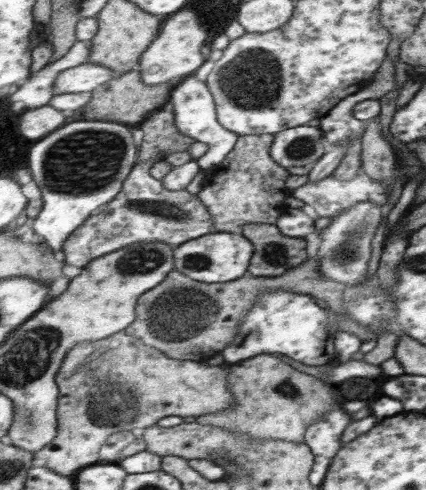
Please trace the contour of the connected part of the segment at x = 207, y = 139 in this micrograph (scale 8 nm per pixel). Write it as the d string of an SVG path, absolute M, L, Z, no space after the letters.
M189 76L177 88L171 90L169 102L171 102L171 108L174 108L174 124L179 132L193 138L195 142L203 142L207 146L204 155L196 159L199 168L211 171L216 165L222 163L226 154L233 148L238 135L223 128L217 122L214 102L207 85L199 82L195 76Z

